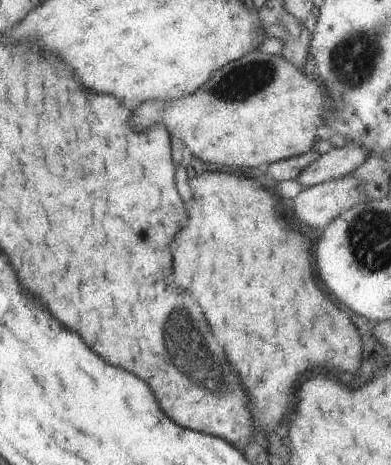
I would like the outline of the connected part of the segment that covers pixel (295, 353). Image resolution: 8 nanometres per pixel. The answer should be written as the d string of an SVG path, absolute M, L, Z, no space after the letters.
M206 172L202 176L196 176L194 180L190 180L190 190L192 190L192 200L188 202L188 224L178 232L176 242L174 242L174 286L178 290L190 292L190 296L200 302L200 308L206 314L206 320L210 324L210 330L214 334L214 338L218 340L218 344L224 346L228 364L238 372L242 386L246 388L246 392L250 394L250 412L254 422L264 430L264 432L272 432L284 418L284 414L288 412L288 402L290 402L290 394L294 392L294 384L298 378L302 378L308 368L312 366L310 362L316 362L316 370L324 370L326 372L348 372L348 374L356 374L360 368L360 336L358 330L354 328L354 324L348 320L348 316L336 308L316 286L314 276L312 276L312 266L310 266L310 240L306 236L302 236L300 232L296 232L292 228L292 222L284 218L284 214L276 208L276 194L270 194L268 188L264 188L260 182L254 180L246 180L246 178L238 178L234 174L224 174L224 172Z

